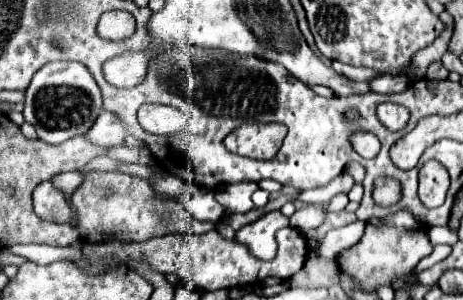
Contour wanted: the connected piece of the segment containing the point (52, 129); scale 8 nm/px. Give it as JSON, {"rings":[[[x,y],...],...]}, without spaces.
{"rings":[[[53,61],[43,65],[31,79],[31,85],[25,91],[25,121],[31,123],[37,129],[37,137],[45,143],[57,145],[63,143],[75,135],[87,133],[91,125],[95,123],[95,117],[99,117],[103,109],[101,91],[87,71],[85,65],[75,61]]]}

